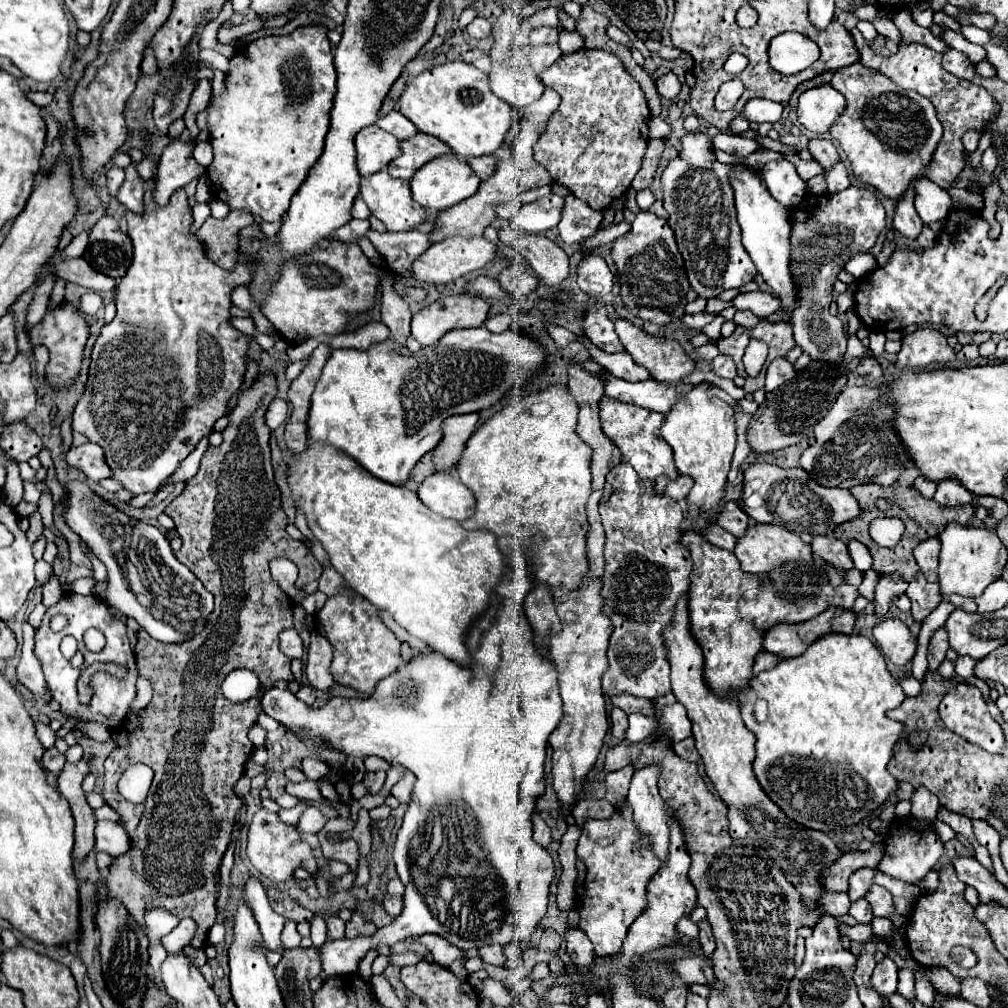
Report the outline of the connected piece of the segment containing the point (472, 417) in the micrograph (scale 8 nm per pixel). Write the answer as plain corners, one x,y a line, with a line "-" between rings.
459,414
449,416
443,422
443,438
433,450
433,470
435,472
449,472
457,468
461,454
465,450
465,442
477,428
479,414

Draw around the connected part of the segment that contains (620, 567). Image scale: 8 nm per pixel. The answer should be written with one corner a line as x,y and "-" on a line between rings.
627,462
617,464
609,474
603,486
603,496
599,500
599,514
605,530
605,574
603,574
603,612
611,618
615,630
609,640
609,670
603,674
603,692
607,696
615,694
633,694
641,698
655,700
671,692
669,664
665,660
665,646
661,630
669,624
677,600
689,590
689,574
693,570
691,556
685,546
681,546
679,524
683,512
677,502
657,494
655,482
639,478
639,474

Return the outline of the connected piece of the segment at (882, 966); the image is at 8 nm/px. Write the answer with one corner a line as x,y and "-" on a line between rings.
883,958
875,966
875,970
871,974
871,986
877,990
877,994
889,996
897,990
897,972
899,970
891,958

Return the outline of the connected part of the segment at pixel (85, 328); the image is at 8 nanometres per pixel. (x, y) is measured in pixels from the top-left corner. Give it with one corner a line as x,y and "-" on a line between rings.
63,302
55,308
47,310
43,320
27,330
27,336
29,336
31,346
45,344
49,350
49,364
45,370
47,382
53,384
55,388
71,386
75,382
75,378
79,376
79,368
83,362
83,350
85,350
85,344
89,338
89,324
85,320
85,314
79,312
73,304

